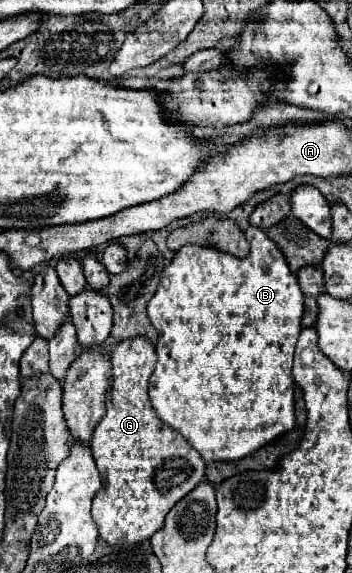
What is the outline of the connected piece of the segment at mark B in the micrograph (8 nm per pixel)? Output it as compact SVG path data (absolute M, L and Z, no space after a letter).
M249 227L247 229L247 239L251 243L251 253L245 259L237 259L229 253L217 251L213 247L197 247L197 245L185 245L181 247L173 261L163 269L161 281L157 287L157 293L147 305L147 315L151 325L159 333L157 341L157 367L149 379L149 397L151 405L157 413L157 417L173 427L177 433L181 433L193 449L201 453L201 457L209 463L213 461L239 461L253 451L261 449L263 445L271 443L275 437L291 431L295 427L295 410L294 410L294 386L295 381L291 375L291 365L293 365L295 354L295 343L301 331L301 313L303 313L303 293L299 289L299 284L295 274L289 271L287 261L283 253L269 241L269 237L259 229L259 227Z

